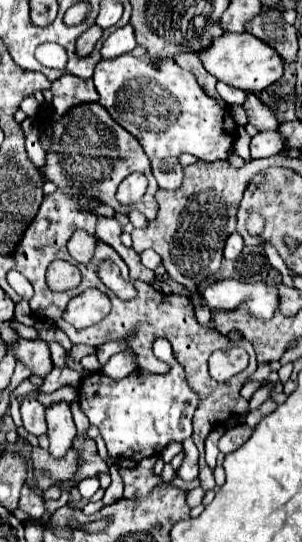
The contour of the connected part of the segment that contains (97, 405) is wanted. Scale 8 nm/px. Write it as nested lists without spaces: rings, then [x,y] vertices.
[[[156,339],[154,353],[158,359],[170,363],[170,371],[166,375],[136,369],[128,377],[116,381],[96,371],[80,383],[80,409],[88,421],[98,427],[108,453],[114,459],[126,457],[142,461],[146,457],[160,455],[170,441],[184,441],[192,435],[192,417],[202,399],[188,385],[184,367],[174,359],[172,347],[166,339]]]

